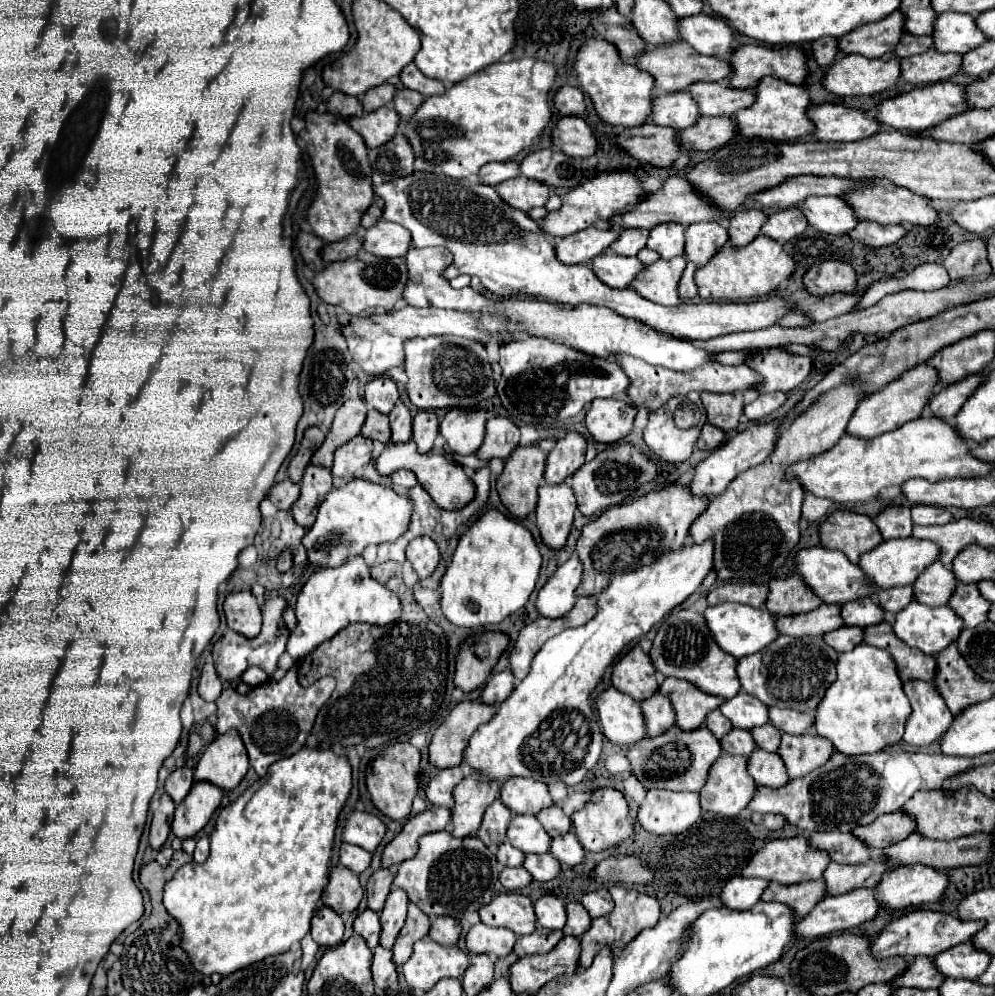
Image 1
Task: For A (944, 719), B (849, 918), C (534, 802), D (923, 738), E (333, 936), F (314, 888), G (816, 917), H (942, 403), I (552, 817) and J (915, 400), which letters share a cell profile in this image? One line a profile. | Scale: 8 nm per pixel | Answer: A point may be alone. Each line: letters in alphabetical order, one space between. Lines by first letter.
A D
B G
C
E
F
H
I
J

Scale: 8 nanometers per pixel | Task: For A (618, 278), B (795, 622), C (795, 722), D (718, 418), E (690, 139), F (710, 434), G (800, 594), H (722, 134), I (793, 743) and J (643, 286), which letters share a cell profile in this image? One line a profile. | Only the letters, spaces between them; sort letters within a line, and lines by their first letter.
A
B
C
D
E H
F
G
I
J

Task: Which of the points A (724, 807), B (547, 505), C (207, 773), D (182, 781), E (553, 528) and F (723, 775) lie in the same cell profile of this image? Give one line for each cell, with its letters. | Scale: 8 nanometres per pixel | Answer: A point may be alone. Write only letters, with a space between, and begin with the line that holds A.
A F
B E
C
D

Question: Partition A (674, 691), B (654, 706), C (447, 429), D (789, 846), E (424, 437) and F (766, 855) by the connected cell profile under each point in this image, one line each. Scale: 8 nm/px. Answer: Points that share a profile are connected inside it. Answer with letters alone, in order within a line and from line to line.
A
B
C
D F
E

